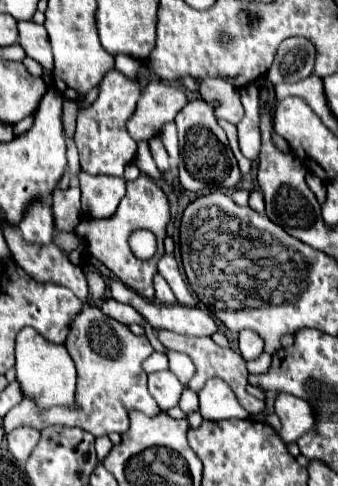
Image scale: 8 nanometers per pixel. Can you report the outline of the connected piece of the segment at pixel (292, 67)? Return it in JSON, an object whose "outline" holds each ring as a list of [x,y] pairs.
{"outline":[[[289,37],[279,45],[275,61],[267,71],[267,79],[273,85],[297,83],[313,73],[313,59],[315,47],[311,45],[311,41],[303,37]]]}

